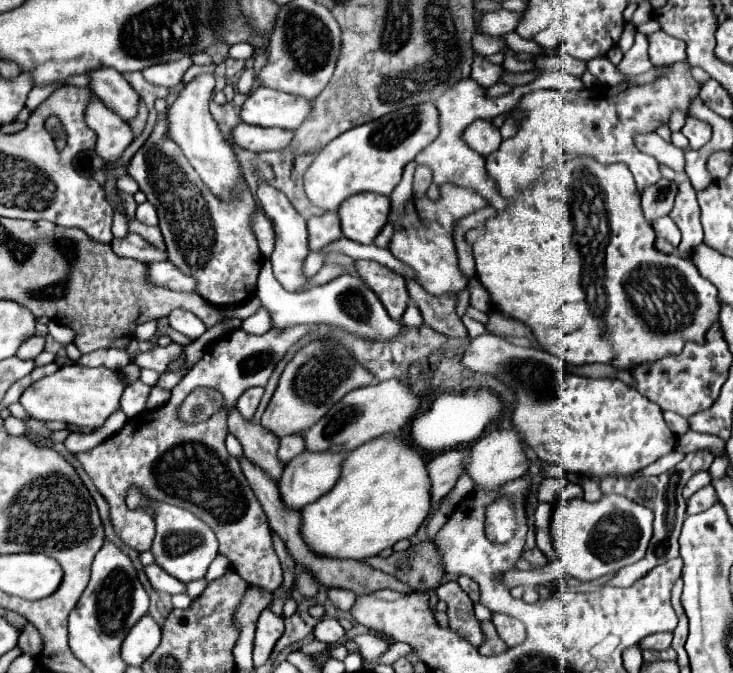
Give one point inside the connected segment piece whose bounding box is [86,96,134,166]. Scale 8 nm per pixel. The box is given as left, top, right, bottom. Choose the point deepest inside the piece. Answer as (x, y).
(114, 135)

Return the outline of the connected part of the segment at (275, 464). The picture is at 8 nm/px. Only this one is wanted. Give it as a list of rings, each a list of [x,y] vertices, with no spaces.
[[[228,408],[228,430],[240,440],[244,448],[244,456],[248,456],[262,470],[266,470],[274,480],[280,480],[284,468],[276,458],[280,440],[272,432],[268,432],[260,424],[254,424],[252,420],[242,418],[236,408]]]

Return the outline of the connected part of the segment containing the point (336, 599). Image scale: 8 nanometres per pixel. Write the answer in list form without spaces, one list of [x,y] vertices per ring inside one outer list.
[[[342,588],[328,590],[328,598],[338,610],[344,610],[344,612],[350,612],[352,604],[356,602],[356,594],[350,592],[350,590],[342,590]]]

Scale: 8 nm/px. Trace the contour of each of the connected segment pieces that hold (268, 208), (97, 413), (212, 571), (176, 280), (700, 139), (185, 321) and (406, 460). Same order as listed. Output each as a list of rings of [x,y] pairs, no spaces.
[[[260,182],[258,184],[258,190],[256,190],[256,198],[262,206],[262,210],[266,212],[268,218],[274,220],[274,230],[276,230],[276,246],[274,246],[274,252],[270,256],[270,262],[272,262],[272,268],[274,268],[274,276],[276,280],[286,288],[286,290],[300,290],[304,288],[310,278],[304,276],[302,272],[302,266],[304,266],[304,260],[310,252],[308,248],[308,228],[306,228],[306,218],[302,218],[296,208],[292,208],[290,200],[276,188],[272,188],[268,182]]]
[[[70,364],[58,368],[52,376],[34,382],[20,396],[20,404],[36,420],[60,420],[66,424],[100,428],[104,420],[120,408],[122,392],[124,384],[120,382],[118,372],[108,368],[86,368],[80,364]]]
[[[216,556],[214,558],[214,562],[210,564],[210,568],[208,568],[208,572],[206,572],[206,580],[208,582],[212,582],[212,580],[216,580],[216,578],[220,578],[224,572],[228,572],[228,566],[230,566],[230,562],[228,562],[228,558],[226,556]]]
[[[168,260],[158,262],[158,264],[146,264],[146,276],[150,284],[168,288],[168,290],[184,290],[184,292],[194,292],[194,280],[190,276],[184,276],[174,264]]]
[[[688,116],[686,124],[682,128],[682,134],[690,140],[690,148],[698,150],[698,148],[702,148],[704,144],[710,142],[712,128],[710,128],[710,124],[706,124],[706,122],[702,122],[702,120],[694,118],[694,116]]]
[[[176,308],[172,310],[172,314],[168,316],[170,320],[170,326],[178,332],[182,332],[184,336],[188,336],[190,340],[196,340],[200,338],[204,332],[206,332],[206,326],[202,324],[202,320],[198,316],[194,316],[192,312],[188,310],[182,310],[182,308]]]
[[[380,436],[368,440],[360,448],[352,450],[344,462],[336,486],[320,496],[316,502],[304,506],[300,534],[312,552],[338,560],[364,560],[378,556],[382,550],[392,548],[398,540],[410,538],[430,512],[430,490],[428,490],[428,470],[420,454],[406,446],[400,436]]]

